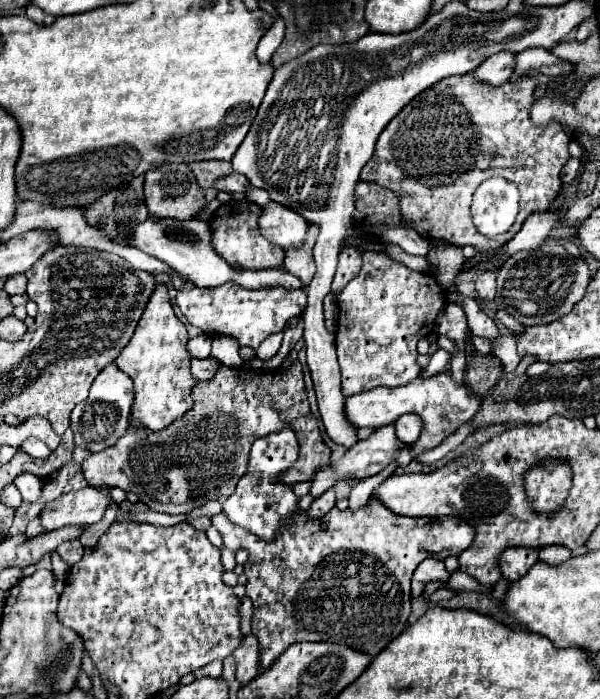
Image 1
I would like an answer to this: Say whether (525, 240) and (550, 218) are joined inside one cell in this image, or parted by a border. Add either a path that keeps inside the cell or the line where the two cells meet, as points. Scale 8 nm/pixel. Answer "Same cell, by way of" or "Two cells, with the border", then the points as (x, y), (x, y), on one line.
Same cell, by way of (537, 232)

